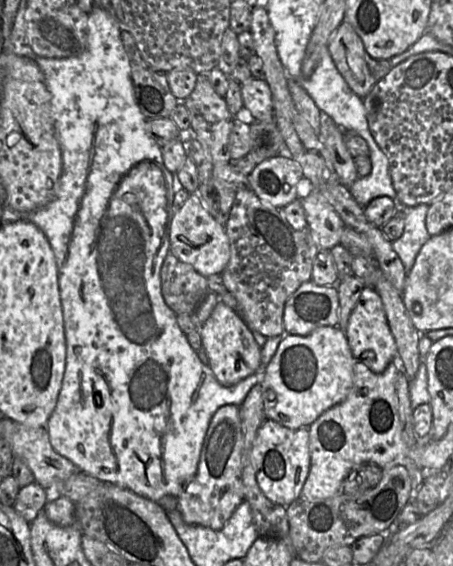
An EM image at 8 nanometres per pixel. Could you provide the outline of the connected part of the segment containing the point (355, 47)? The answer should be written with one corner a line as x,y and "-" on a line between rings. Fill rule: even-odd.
346,20
340,24
331,37
328,50
338,71
350,89
362,99
364,99
378,81
385,77
392,69
388,60
374,59
367,53
361,37

